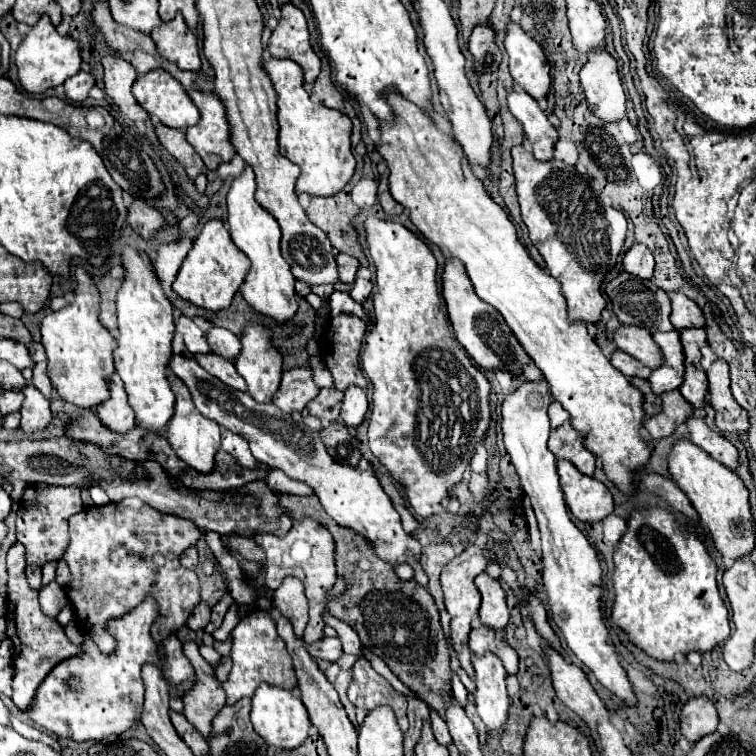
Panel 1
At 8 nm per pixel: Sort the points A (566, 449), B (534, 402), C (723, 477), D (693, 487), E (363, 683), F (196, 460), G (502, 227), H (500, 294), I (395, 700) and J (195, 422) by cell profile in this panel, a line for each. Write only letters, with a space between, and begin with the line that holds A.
A
B
C D
E I
F J
G H

